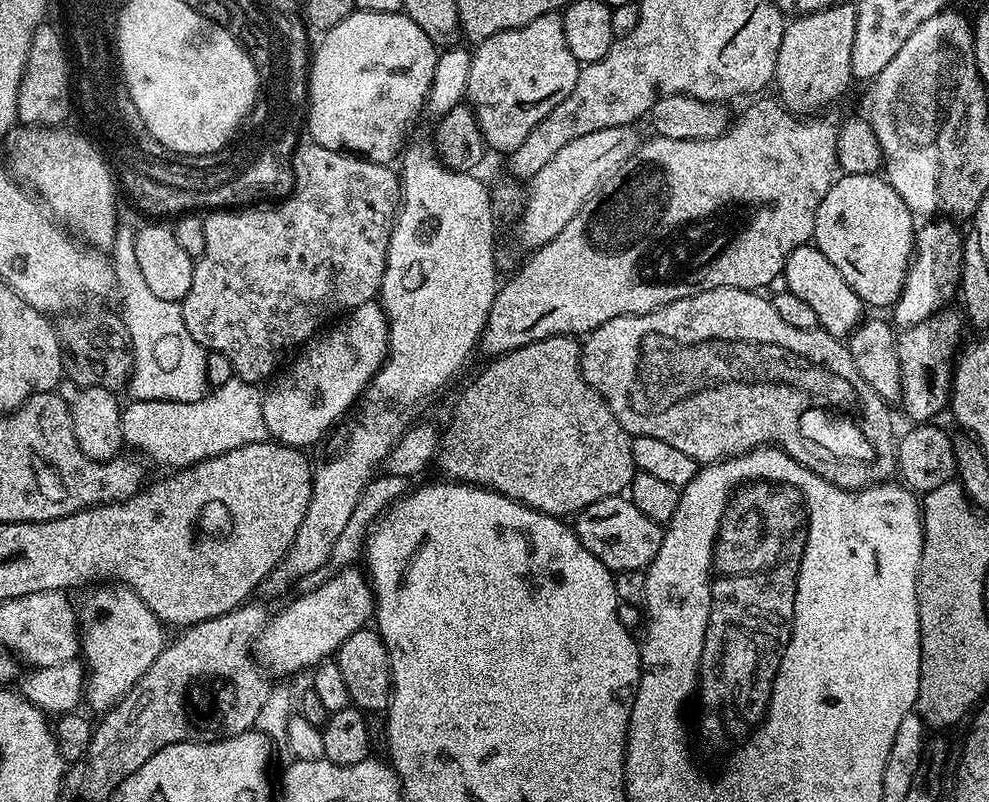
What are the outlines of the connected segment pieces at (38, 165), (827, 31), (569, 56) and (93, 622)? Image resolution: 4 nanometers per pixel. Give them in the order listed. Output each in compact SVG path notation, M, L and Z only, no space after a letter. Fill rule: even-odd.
M24 126L11 137L11 144L12 149L8 152L9 166L7 165L11 175L21 185L31 189L46 205L47 211L65 229L75 233L85 245L97 250L111 249L112 244L115 242L118 223L118 215L116 216L116 190L118 192L118 184L114 179L113 169L110 167L105 153L95 144L96 149L86 137L71 132L68 126Z
M834 2L817 12L796 14L784 25L782 46L778 46L778 62L774 77L778 99L785 108L797 114L812 114L823 104L832 104L851 84L850 50L854 46L856 25L855 3Z
M547 12L542 18L534 18L521 28L511 28L495 32L490 38L479 41L471 49L470 78L466 100L476 111L476 125L482 130L485 145L496 152L511 154L515 148L526 142L526 134L558 106L574 90L574 82L578 82L578 74L582 67L580 61L574 58L564 33L564 18L560 12Z
M108 582L105 588L96 588L78 608L78 648L86 665L86 704L97 714L104 714L117 703L153 666L154 660L166 645L165 625L142 602L142 598L133 588L119 582Z

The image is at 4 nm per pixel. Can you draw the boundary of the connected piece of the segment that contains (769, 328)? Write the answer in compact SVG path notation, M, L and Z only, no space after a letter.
M715 288L699 292L693 296L687 296L681 300L675 300L673 304L667 304L661 308L655 308L652 312L638 314L637 316L623 316L622 318L610 318L602 326L598 326L593 332L587 333L580 351L580 369L586 378L586 382L592 389L600 395L610 406L614 418L623 426L624 431L629 436L649 436L650 438L659 438L661 442L667 442L669 446L674 446L682 450L682 454L690 454L697 465L714 464L718 460L727 460L730 456L740 456L743 452L751 452L754 448L763 448L765 446L778 447L782 449L787 456L800 456L800 444L796 444L796 432L800 429L800 416L806 410L810 410L808 404L812 404L812 384L824 384L824 372L812 372L812 360L816 364L828 364L828 376L832 376L832 364L840 360L840 384L852 384L852 400L860 404L864 411L858 415L861 425L868 424L888 424L892 416L888 413L889 405L858 374L858 366L854 366L854 358L848 352L847 343L841 337L831 336L829 332L818 327L814 330L797 330L795 326L789 326L774 310L771 299L759 291L748 291L745 288Z

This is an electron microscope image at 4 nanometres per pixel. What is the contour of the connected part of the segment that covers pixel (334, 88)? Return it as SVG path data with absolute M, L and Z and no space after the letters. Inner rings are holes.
M403 11L391 12L390 14L374 14L373 12L352 12L338 26L334 26L329 32L323 33L320 45L315 45L314 55L310 60L310 71L308 74L308 95L306 107L306 132L309 132L311 139L315 143L326 146L333 152L345 151L349 154L363 156L365 160L372 160L376 164L391 165L392 159L401 155L405 147L406 139L404 135L408 132L408 127L420 116L420 111L425 111L428 102L428 91L434 78L434 66L438 55L437 45L432 43L430 38L426 38L426 33L418 22L414 22L410 17L404 15Z

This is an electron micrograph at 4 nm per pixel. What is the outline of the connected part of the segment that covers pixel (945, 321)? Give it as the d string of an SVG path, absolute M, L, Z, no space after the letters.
M938 311L930 318L926 318L926 322L918 322L918 326L903 329L896 341L902 374L902 390L898 404L899 407L904 407L904 412L912 419L913 425L935 421L936 415L943 408L945 411L950 404L954 357L962 344L962 339L960 340L962 316L959 311L958 313L948 311Z

